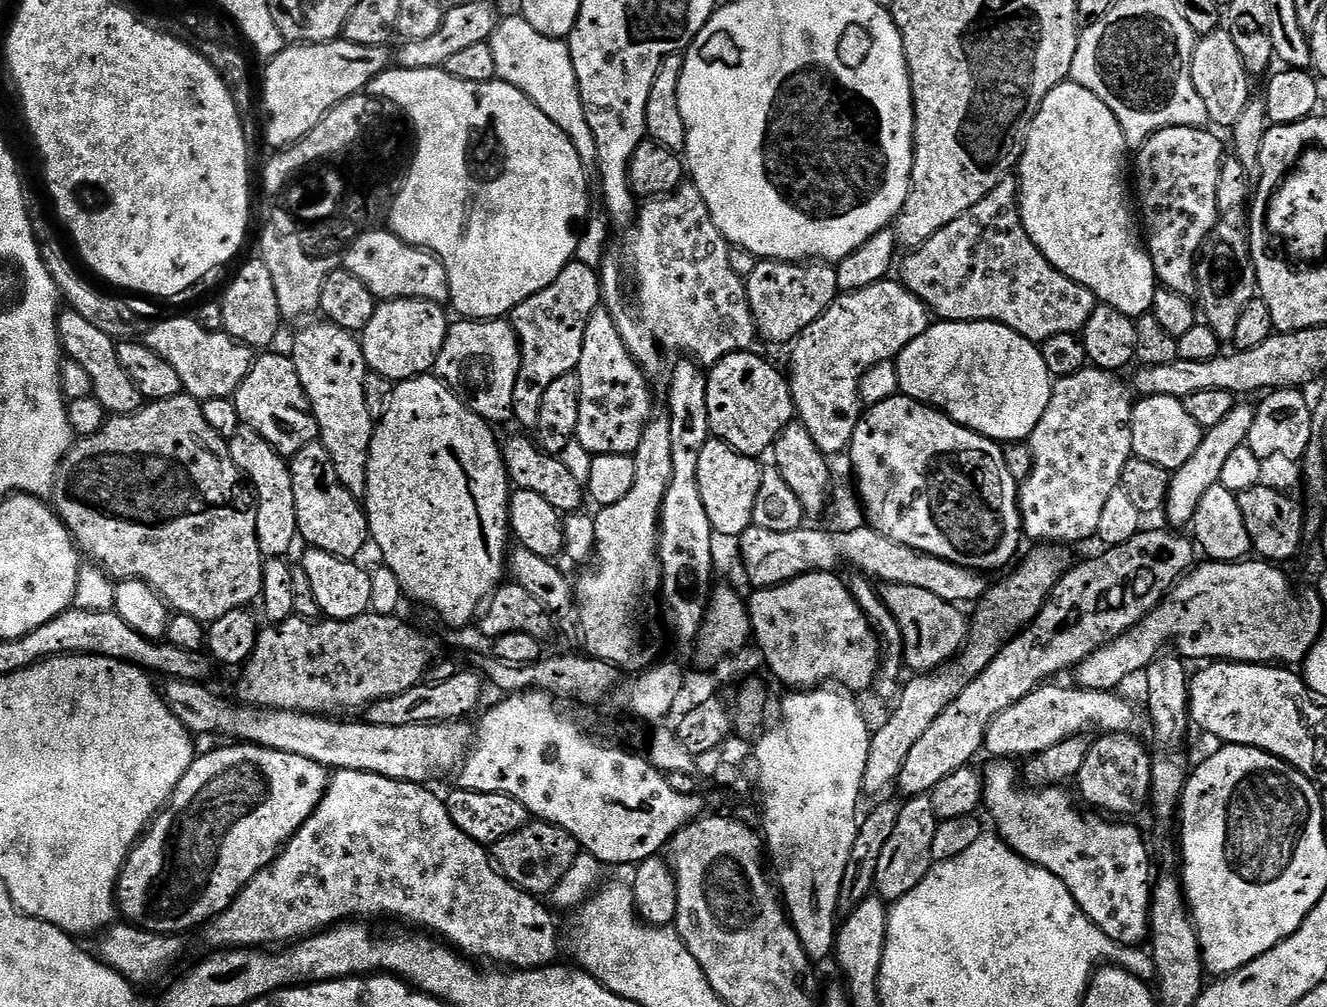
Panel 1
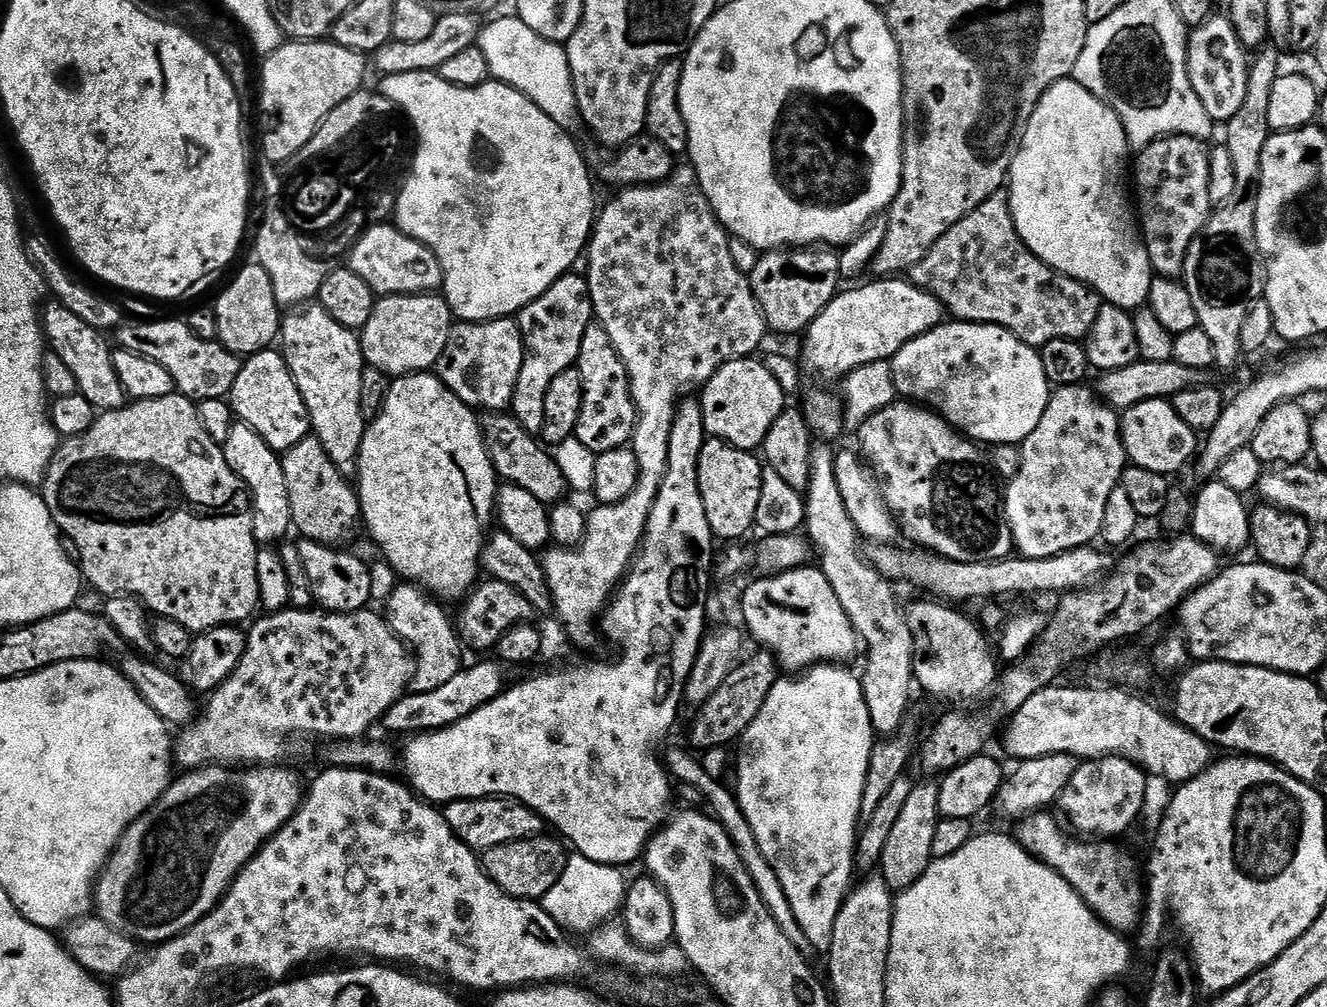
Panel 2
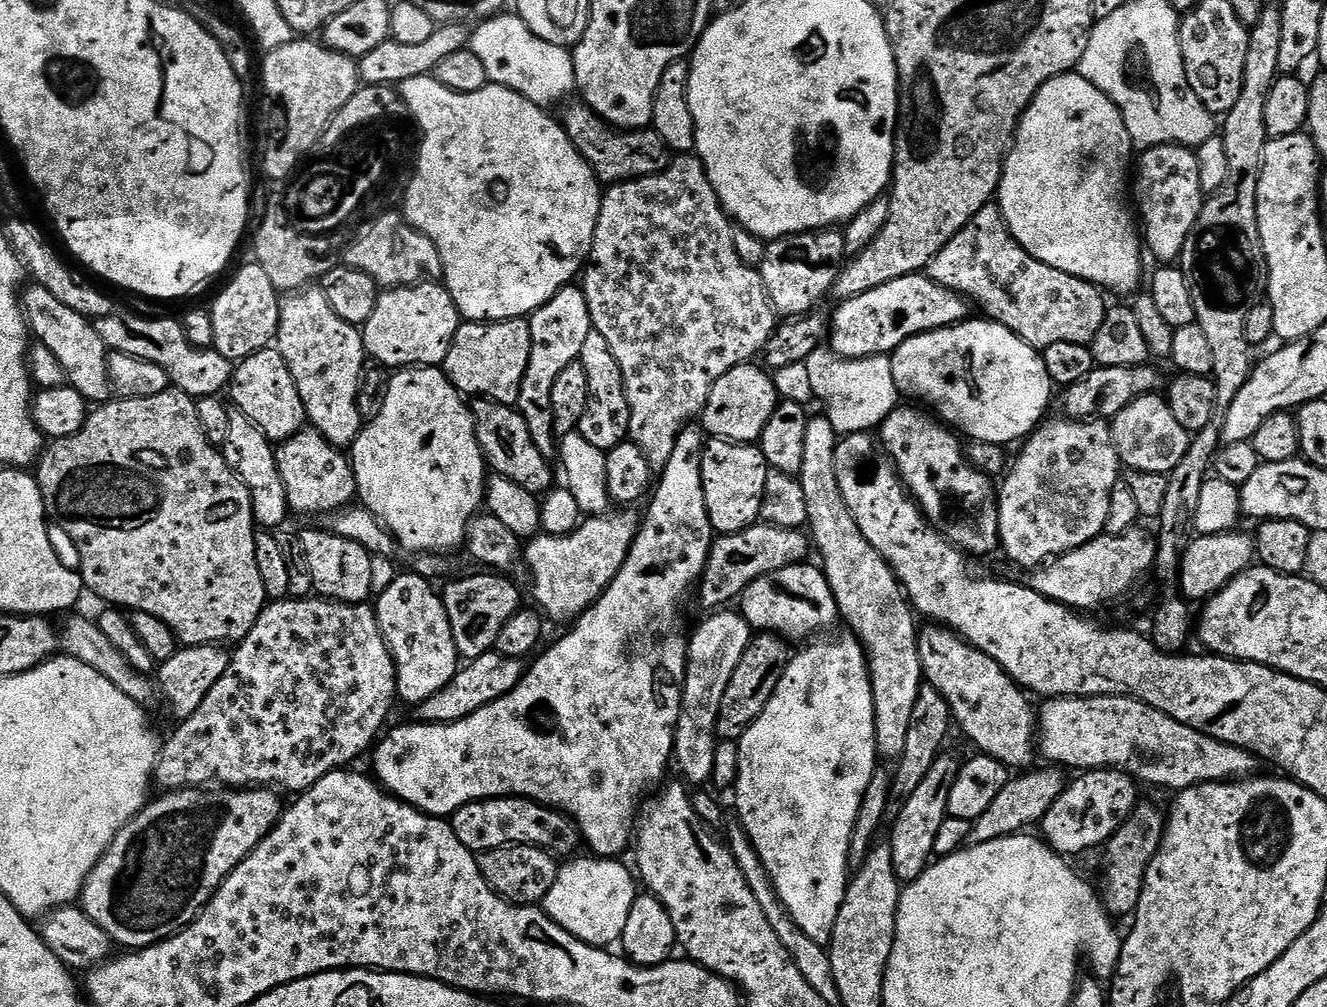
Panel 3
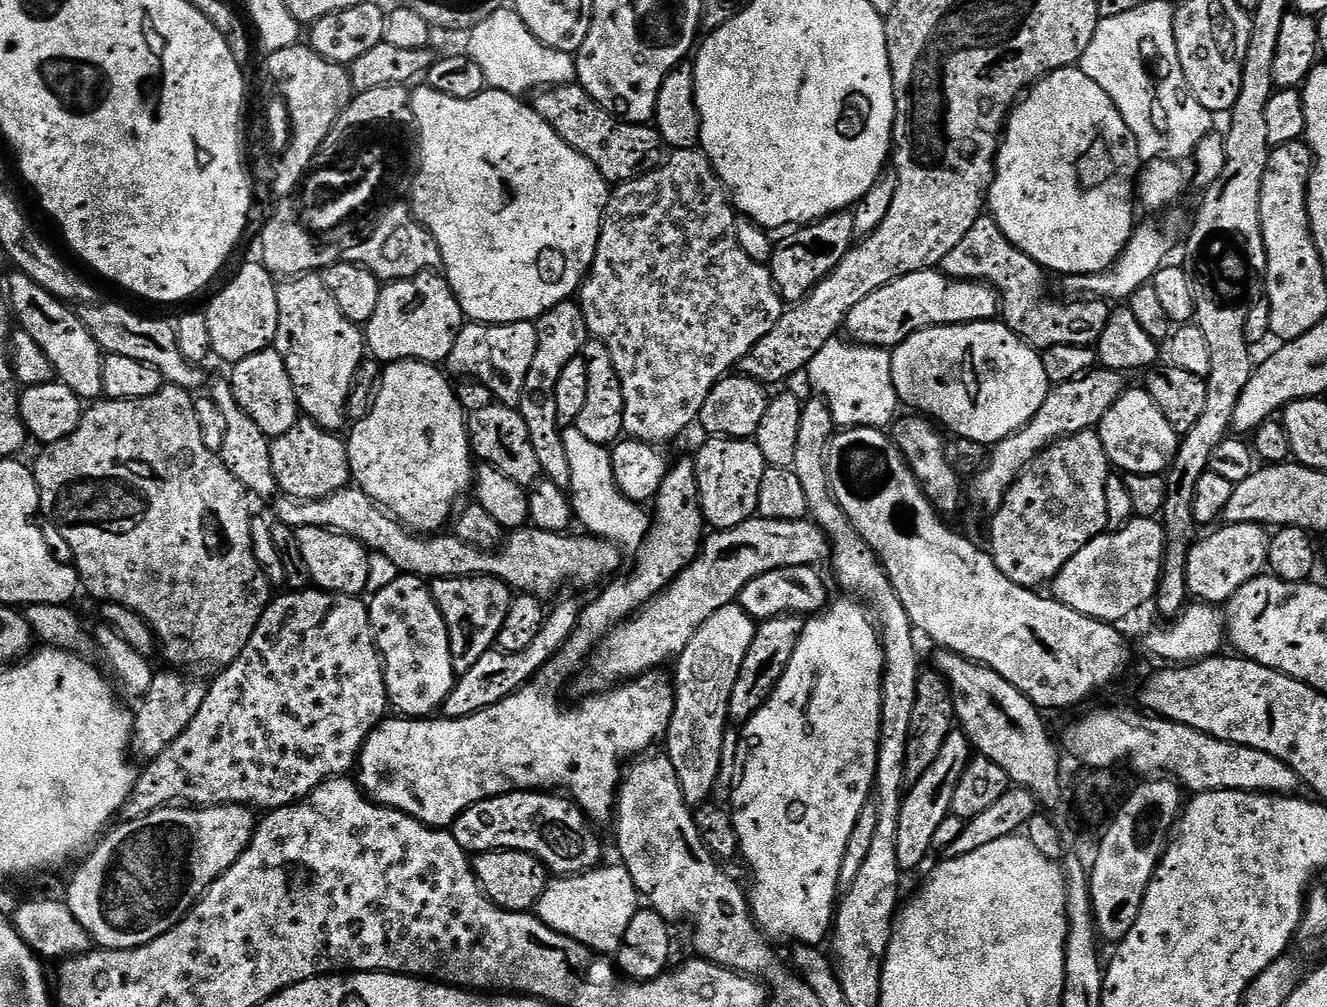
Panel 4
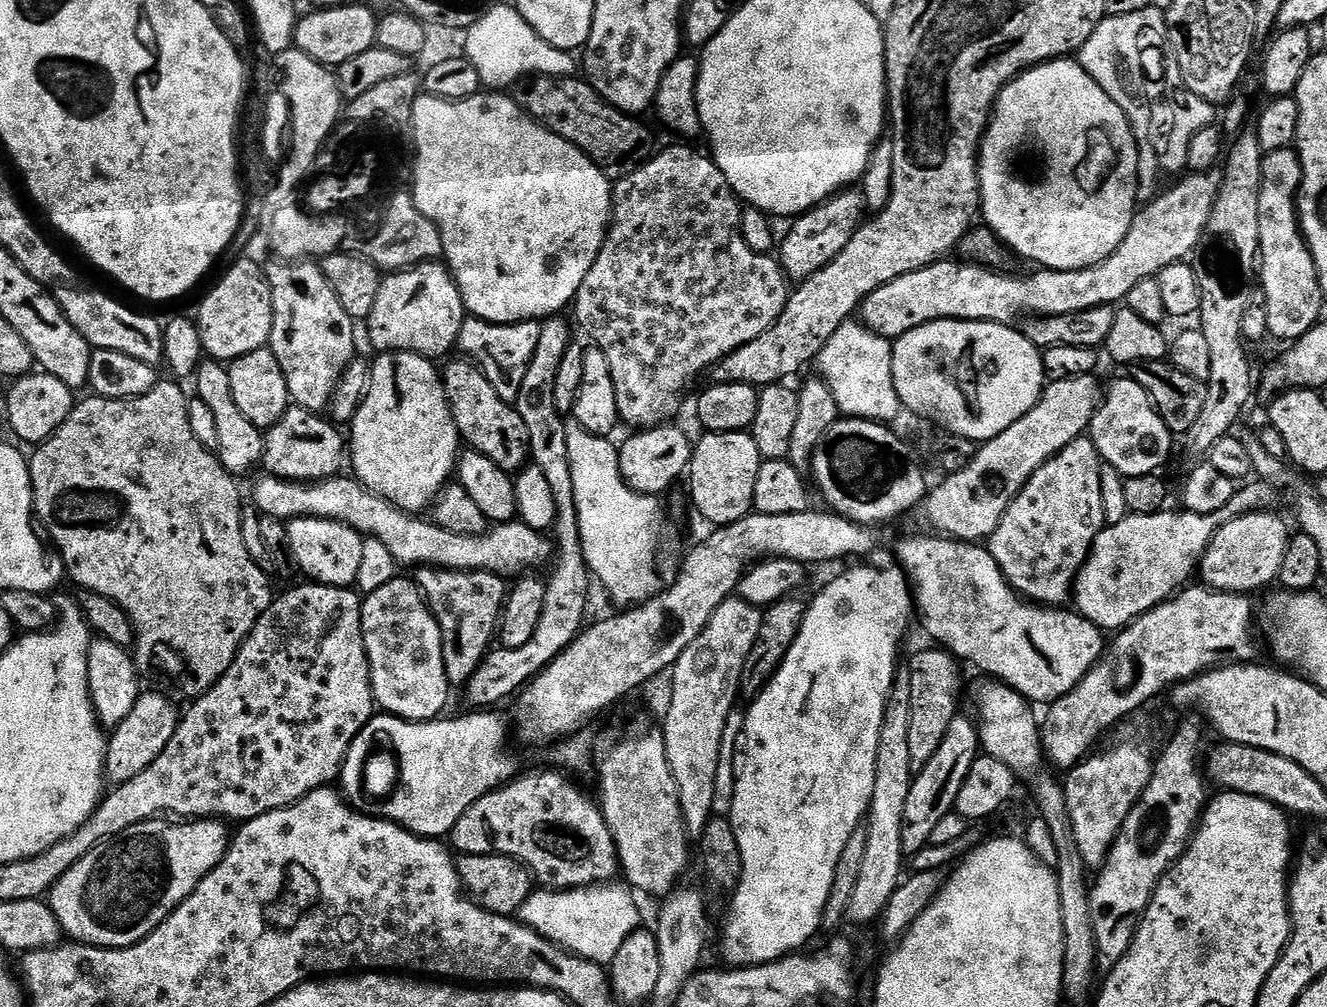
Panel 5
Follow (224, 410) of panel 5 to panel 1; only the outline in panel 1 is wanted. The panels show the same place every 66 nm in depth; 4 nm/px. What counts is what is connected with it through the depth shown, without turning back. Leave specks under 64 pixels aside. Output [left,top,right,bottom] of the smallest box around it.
[228,430,298,558]

